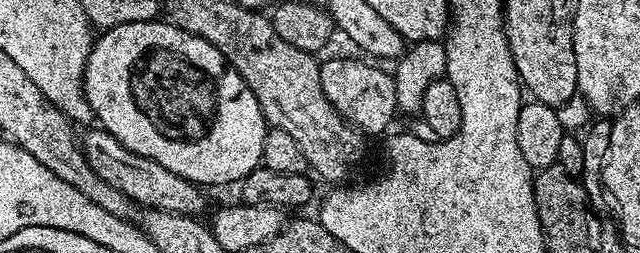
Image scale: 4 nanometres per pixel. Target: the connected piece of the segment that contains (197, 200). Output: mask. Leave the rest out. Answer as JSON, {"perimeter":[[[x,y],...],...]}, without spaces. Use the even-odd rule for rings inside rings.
{"perimeter":[[[94,128],[87,135],[82,135],[81,145],[85,160],[89,160],[89,166],[105,184],[117,188],[117,192],[125,192],[136,207],[147,210],[164,210],[174,214],[190,214],[192,216],[202,215],[207,202],[203,199],[204,191],[196,186],[194,182],[177,176],[177,172],[169,172],[169,168],[161,168],[157,160],[137,156],[137,152],[129,152],[121,140],[117,140],[107,130]]]}

